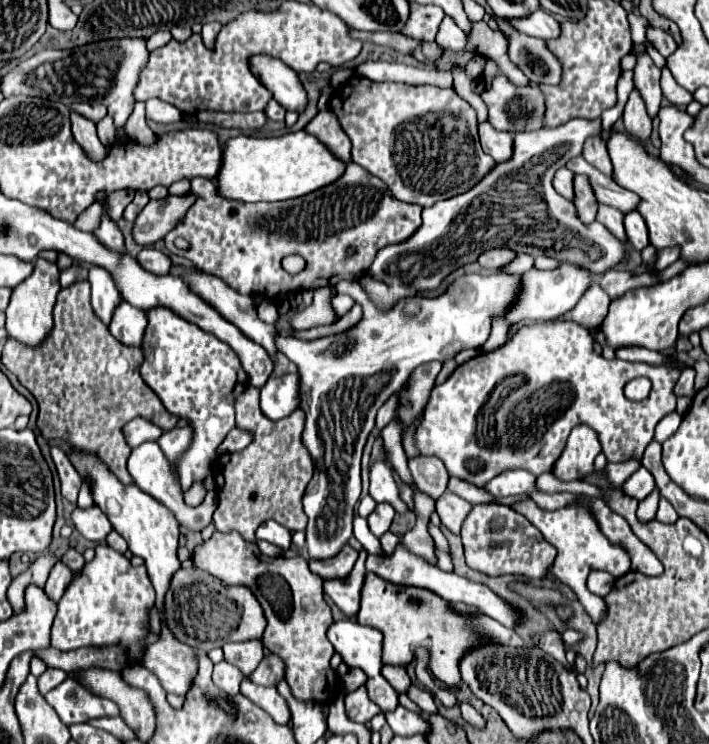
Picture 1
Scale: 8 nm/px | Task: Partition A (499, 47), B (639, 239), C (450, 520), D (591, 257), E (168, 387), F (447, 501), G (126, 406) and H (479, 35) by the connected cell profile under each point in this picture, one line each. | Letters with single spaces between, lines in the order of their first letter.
A H
B
C F
D
E
G

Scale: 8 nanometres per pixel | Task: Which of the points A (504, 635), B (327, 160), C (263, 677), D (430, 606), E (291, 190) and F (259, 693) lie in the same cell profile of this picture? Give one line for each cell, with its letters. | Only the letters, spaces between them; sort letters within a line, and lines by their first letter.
A D
B E
C
F

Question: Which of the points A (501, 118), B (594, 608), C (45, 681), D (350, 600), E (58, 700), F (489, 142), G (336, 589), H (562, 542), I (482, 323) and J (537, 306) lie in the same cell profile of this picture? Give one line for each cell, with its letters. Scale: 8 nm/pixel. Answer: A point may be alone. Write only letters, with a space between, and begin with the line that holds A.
A
B H
C
D G
E
F
I
J

